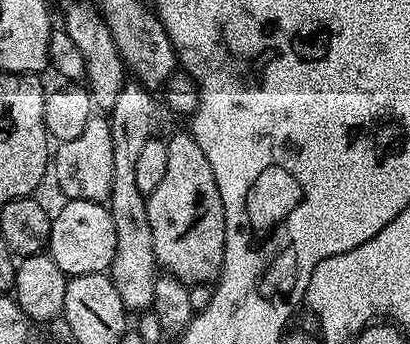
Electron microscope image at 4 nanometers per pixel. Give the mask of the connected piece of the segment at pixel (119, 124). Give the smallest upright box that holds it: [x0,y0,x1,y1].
[107,85,159,313]

